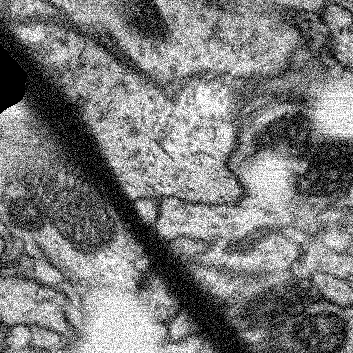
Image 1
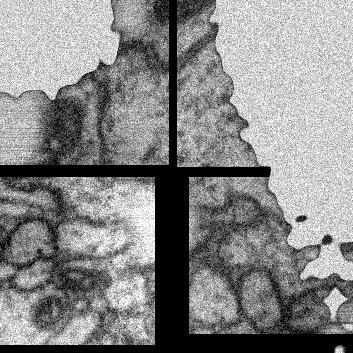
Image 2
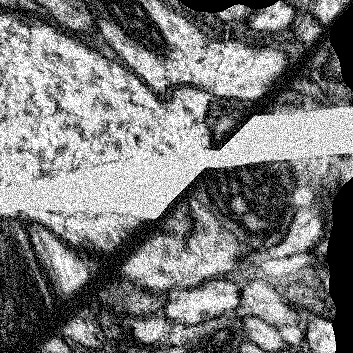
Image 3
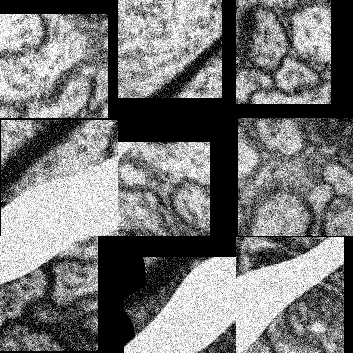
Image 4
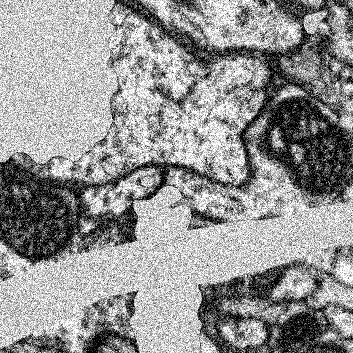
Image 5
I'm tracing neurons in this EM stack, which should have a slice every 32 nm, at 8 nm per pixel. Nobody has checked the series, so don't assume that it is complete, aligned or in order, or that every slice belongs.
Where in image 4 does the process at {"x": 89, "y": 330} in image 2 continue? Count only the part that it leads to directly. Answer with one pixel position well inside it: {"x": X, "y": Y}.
{"x": 333, "y": 172}

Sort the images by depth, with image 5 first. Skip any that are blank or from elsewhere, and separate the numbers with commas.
5, 1, 4, 3, 2

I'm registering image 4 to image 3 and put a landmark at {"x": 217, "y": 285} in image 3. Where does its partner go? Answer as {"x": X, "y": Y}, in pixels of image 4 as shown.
{"x": 68, "y": 84}

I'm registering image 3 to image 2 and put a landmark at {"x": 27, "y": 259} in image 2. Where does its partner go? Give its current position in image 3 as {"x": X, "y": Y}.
{"x": 266, "y": 318}

